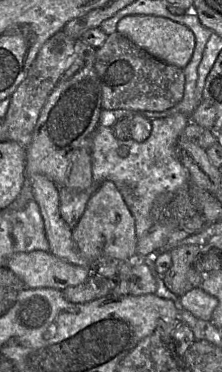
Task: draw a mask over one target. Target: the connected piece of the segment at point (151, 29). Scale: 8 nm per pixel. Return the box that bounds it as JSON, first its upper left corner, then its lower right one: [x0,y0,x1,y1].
[117,16,195,69]

